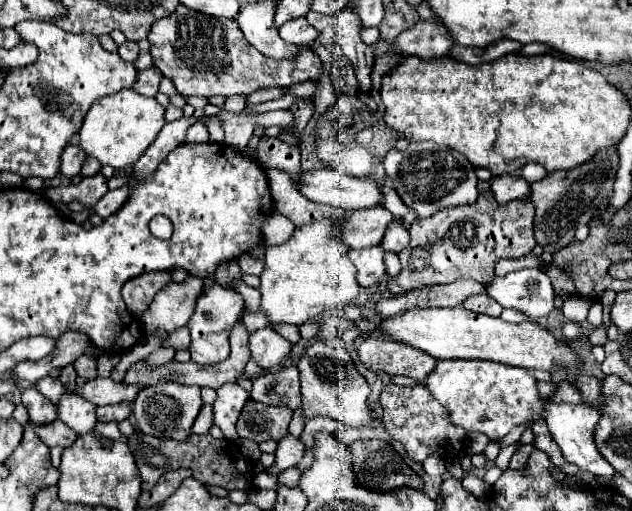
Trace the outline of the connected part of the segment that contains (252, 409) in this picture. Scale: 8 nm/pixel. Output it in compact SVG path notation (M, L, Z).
M248 401L238 419L238 435L244 439L252 439L256 443L274 439L280 441L288 433L288 425L292 419L292 409L264 405L258 401Z

